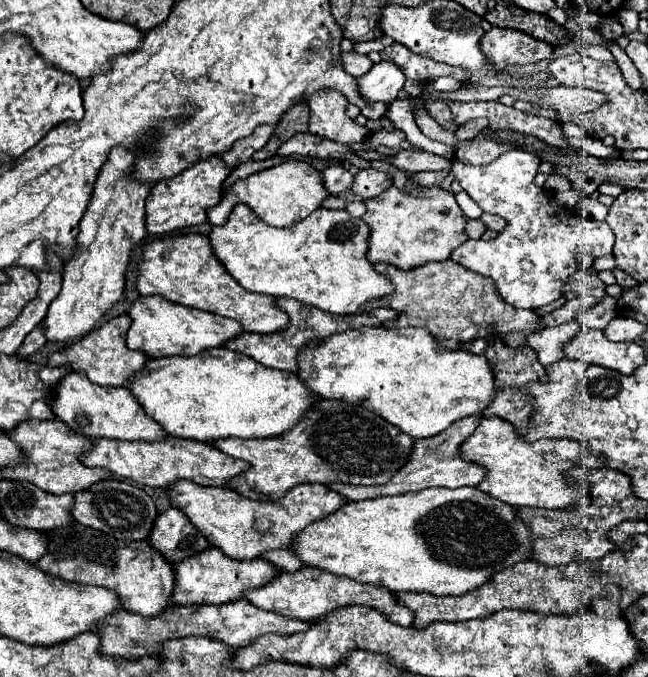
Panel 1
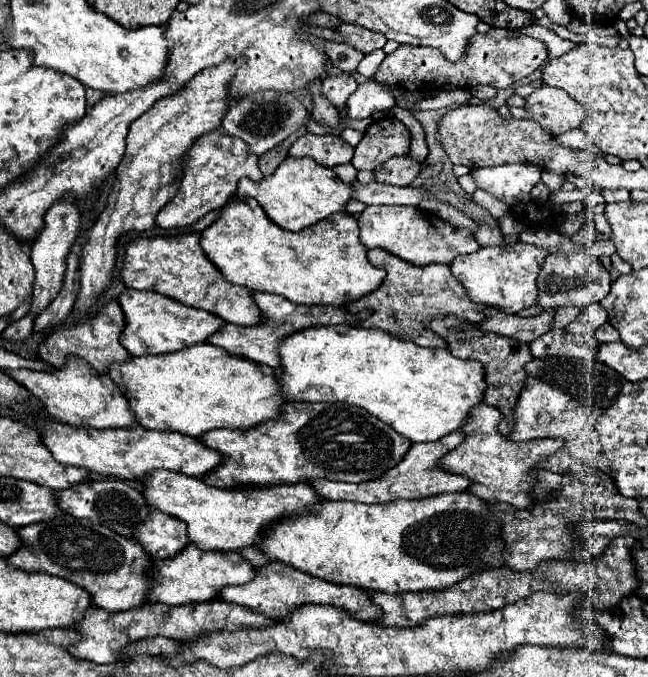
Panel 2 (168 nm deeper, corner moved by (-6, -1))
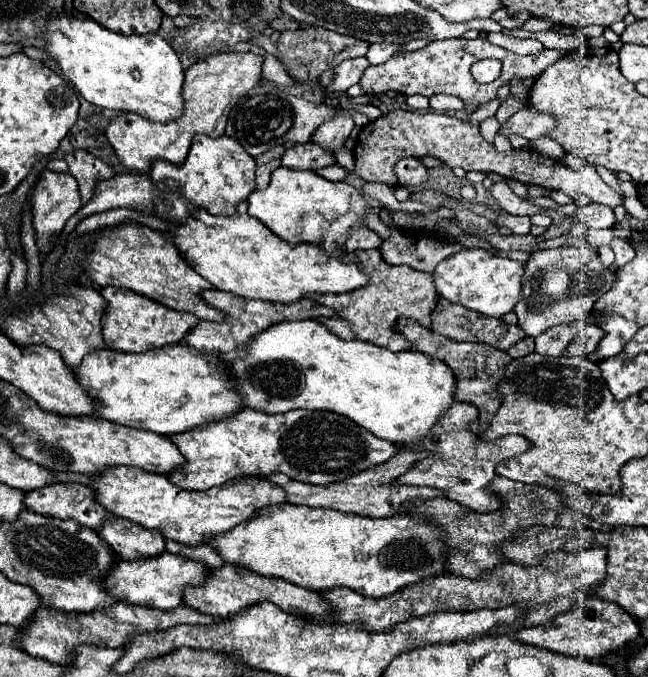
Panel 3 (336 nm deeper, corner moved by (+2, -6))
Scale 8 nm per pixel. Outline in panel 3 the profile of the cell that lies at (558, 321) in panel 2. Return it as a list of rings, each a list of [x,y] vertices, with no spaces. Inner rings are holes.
[[[522,338],[520,342],[516,342],[516,346],[510,346],[508,350],[506,350],[506,354],[510,356],[510,358],[522,358],[522,356],[528,356],[528,354],[532,354],[534,352],[534,340],[532,338]]]

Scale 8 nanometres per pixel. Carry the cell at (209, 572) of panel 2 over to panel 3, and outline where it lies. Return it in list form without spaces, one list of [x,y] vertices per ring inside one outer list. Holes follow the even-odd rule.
[[[164,552],[156,558],[144,558],[136,562],[124,562],[120,560],[110,576],[104,580],[104,588],[112,592],[114,598],[126,600],[130,604],[142,604],[152,606],[158,610],[172,610],[182,604],[182,590],[186,584],[200,584],[204,582],[208,574],[208,568],[196,560],[188,560],[184,556],[176,556],[170,552]]]

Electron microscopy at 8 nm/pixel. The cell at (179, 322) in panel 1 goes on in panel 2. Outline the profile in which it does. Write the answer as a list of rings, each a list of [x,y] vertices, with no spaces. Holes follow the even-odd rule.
[[[126,289],[120,295],[118,303],[126,317],[126,327],[122,331],[120,341],[126,347],[126,351],[134,357],[136,355],[160,355],[160,353],[170,353],[170,351],[174,353],[184,347],[190,347],[194,343],[204,343],[204,341],[208,341],[208,337],[222,331],[222,327],[226,325],[224,319],[220,319],[208,311],[182,305],[180,301],[158,295],[154,291]]]

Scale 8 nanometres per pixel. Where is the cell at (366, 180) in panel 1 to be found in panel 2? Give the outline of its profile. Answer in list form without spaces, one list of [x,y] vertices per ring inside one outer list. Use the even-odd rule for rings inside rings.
[[[392,157],[388,159],[384,165],[380,165],[380,169],[374,171],[374,179],[378,183],[388,183],[388,185],[398,185],[398,187],[406,187],[410,185],[416,175],[420,171],[420,163],[416,163],[410,157]]]

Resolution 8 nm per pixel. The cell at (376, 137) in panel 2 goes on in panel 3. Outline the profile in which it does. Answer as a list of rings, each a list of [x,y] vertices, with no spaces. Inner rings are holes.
[[[392,110],[380,116],[378,120],[366,124],[354,146],[356,174],[366,182],[384,182],[388,186],[396,186],[398,180],[394,174],[394,164],[410,156],[416,156],[416,158],[434,156],[434,158],[440,158],[450,168],[460,166],[466,172],[470,170],[496,172],[504,178],[512,178],[522,184],[534,184],[546,190],[560,190],[572,198],[584,194],[592,202],[604,204],[608,208],[616,208],[622,204],[622,196],[618,196],[608,184],[604,184],[592,166],[574,170],[570,166],[564,166],[558,160],[538,154],[536,150],[510,150],[502,154],[482,138],[478,126],[470,126],[464,120],[452,118],[448,114],[436,114],[436,112],[420,114],[420,112],[408,112],[408,110]]]

